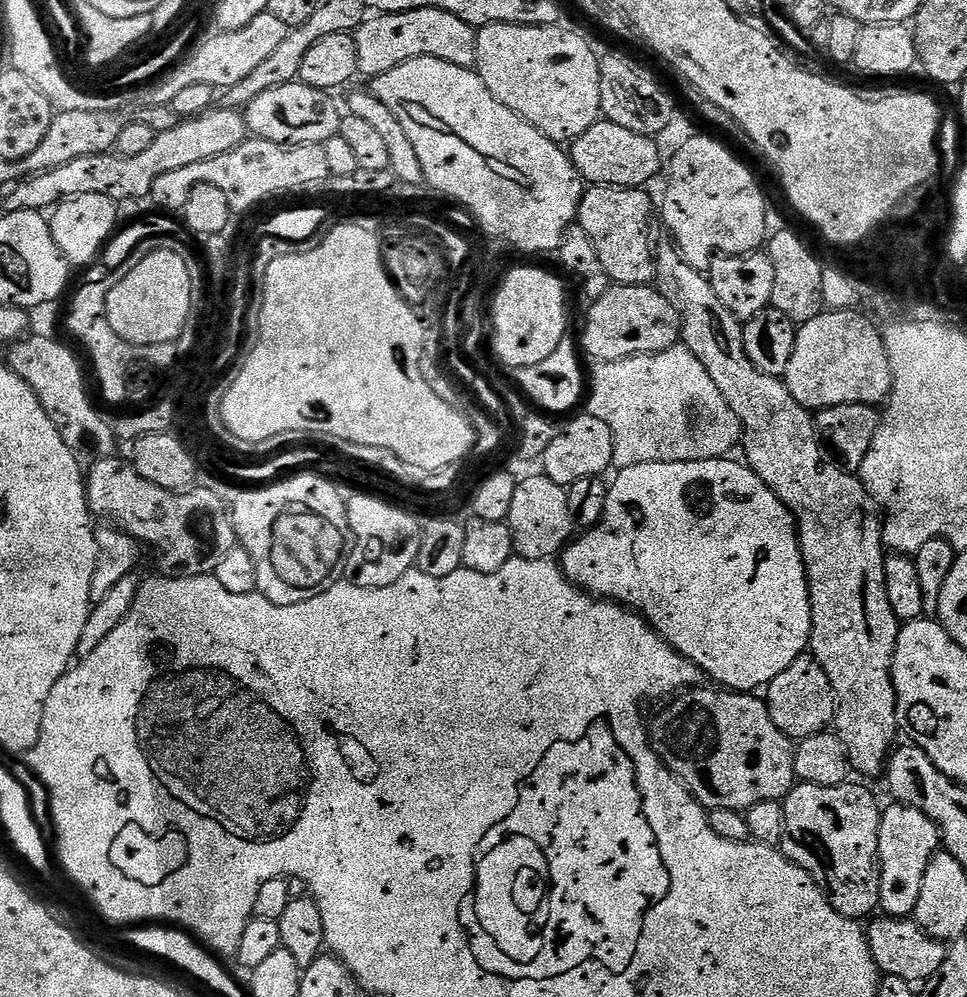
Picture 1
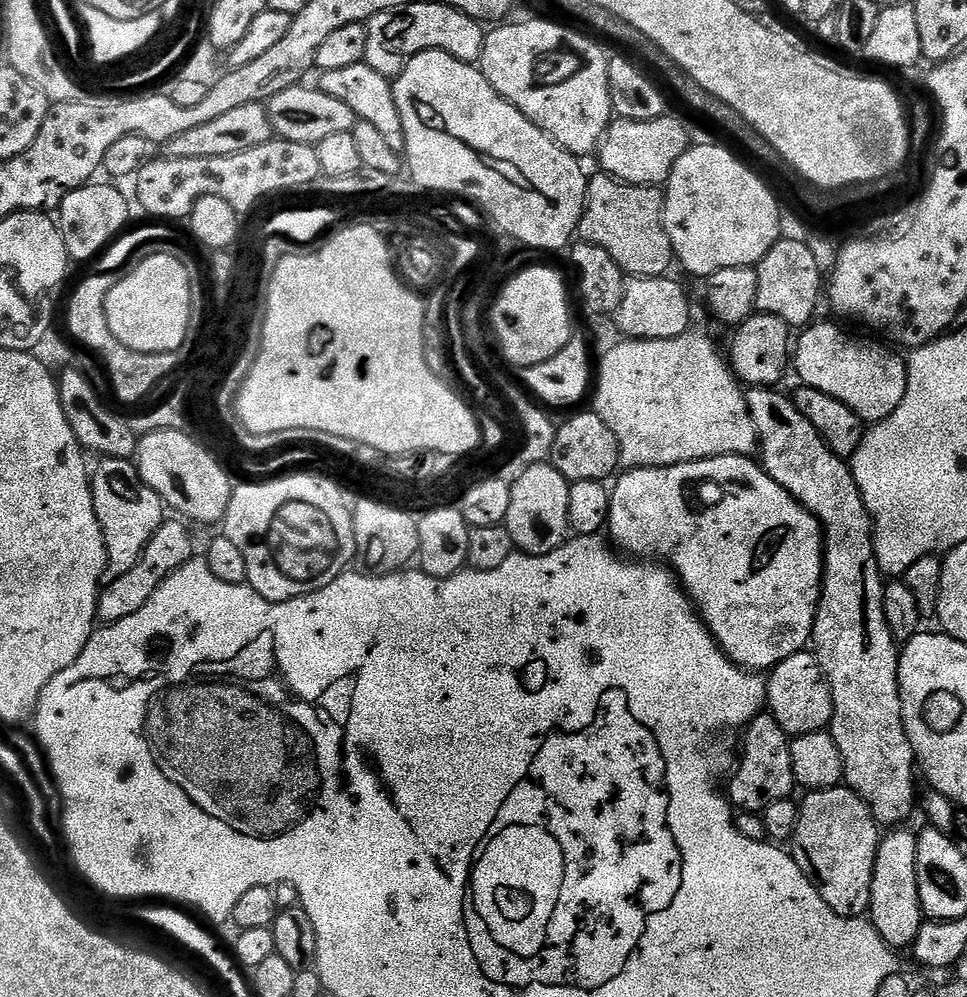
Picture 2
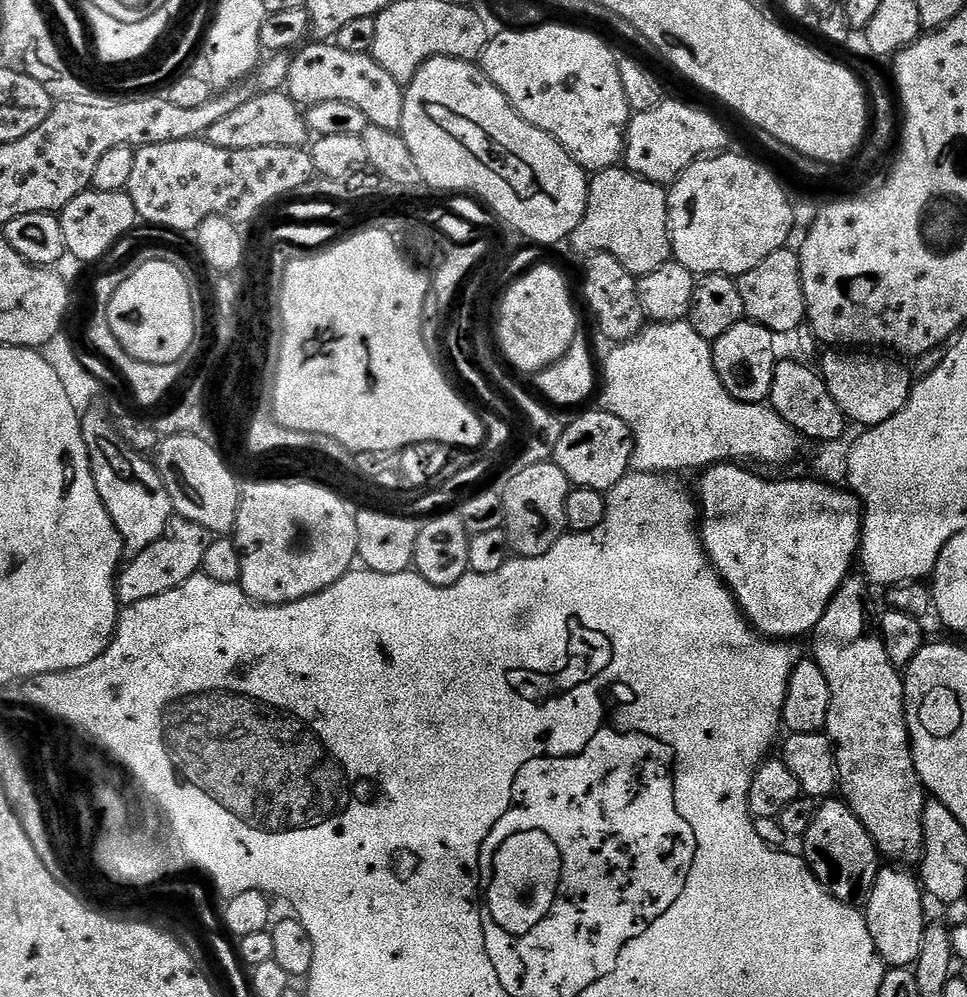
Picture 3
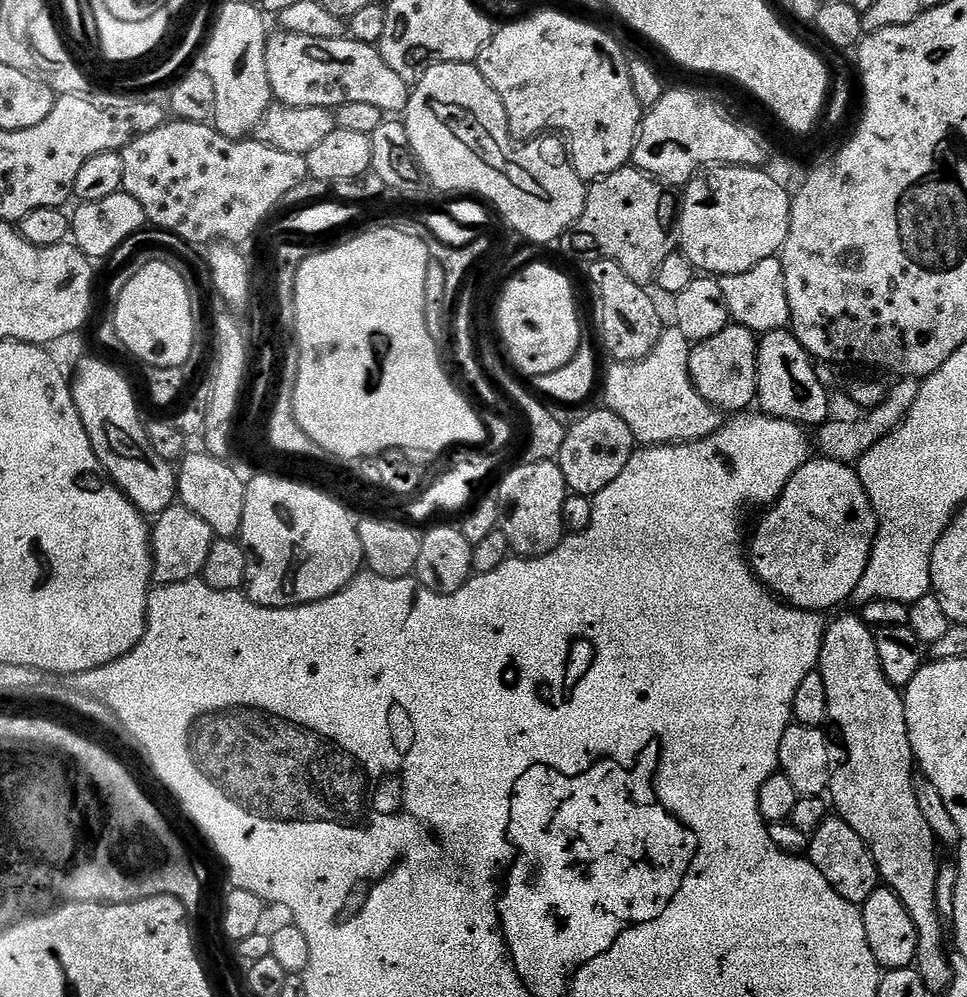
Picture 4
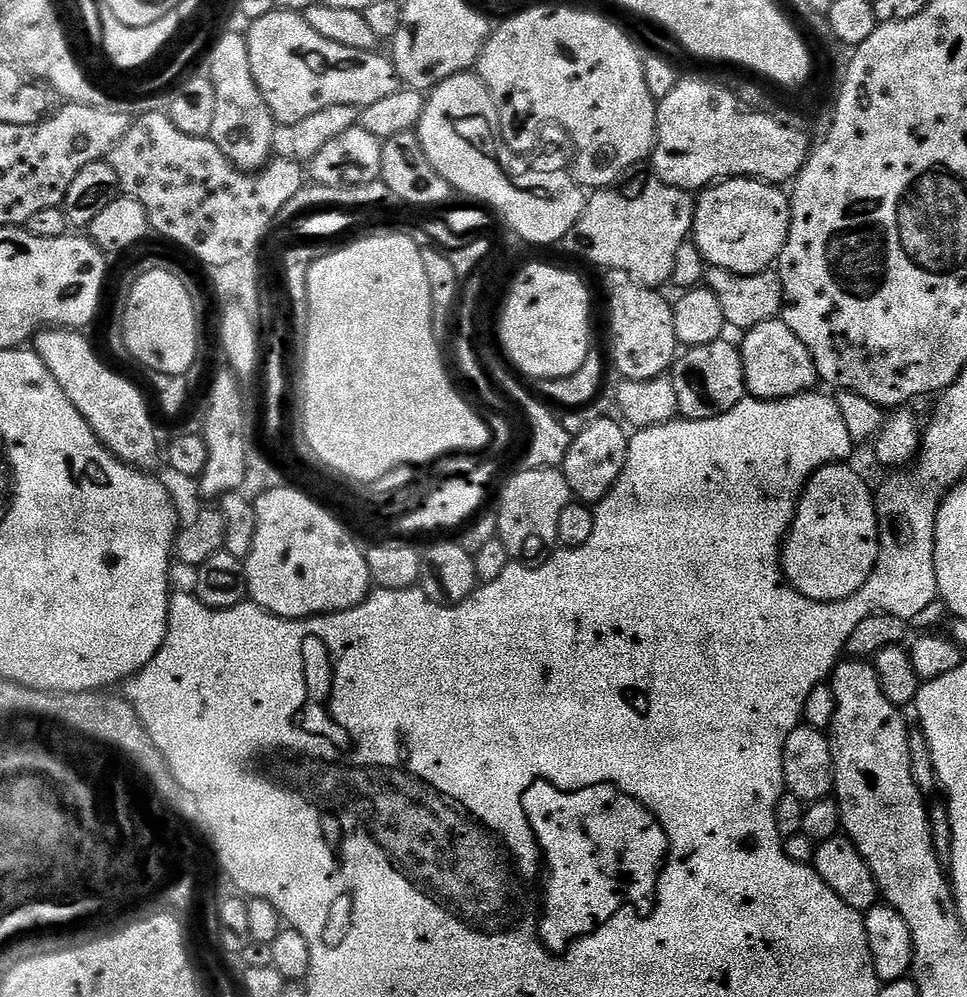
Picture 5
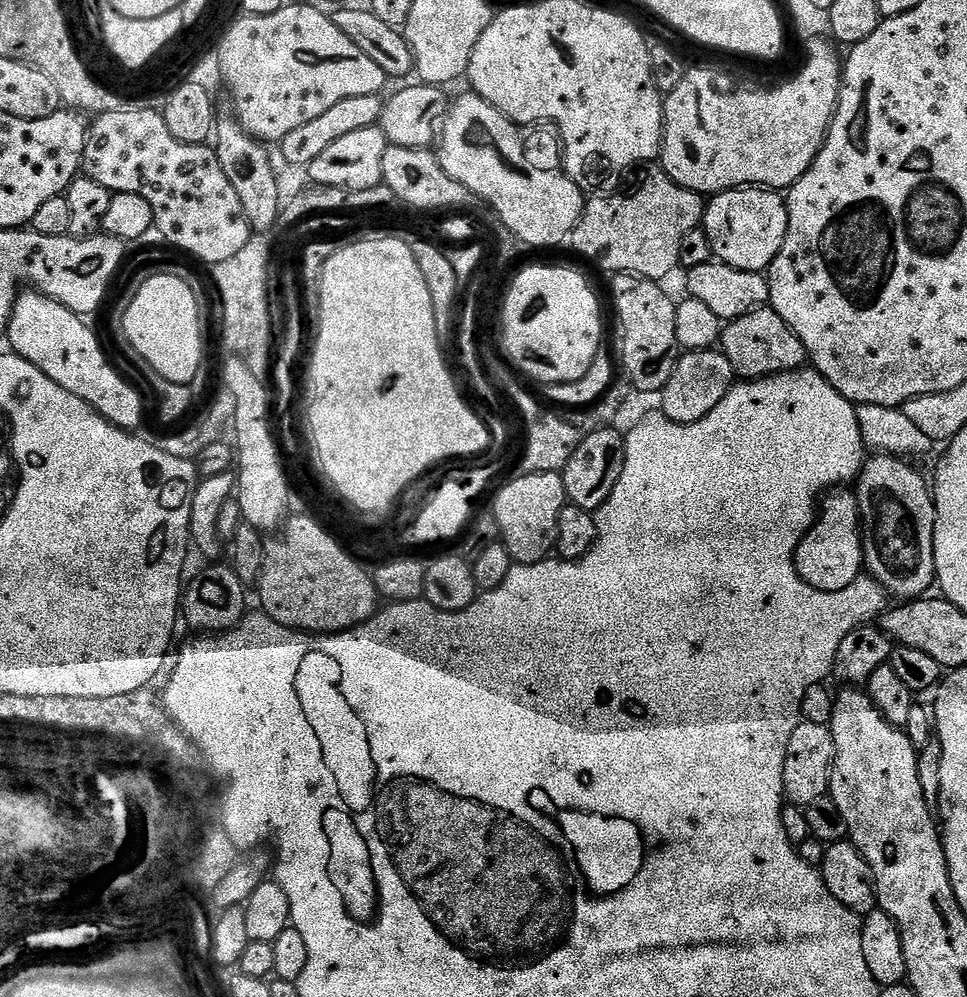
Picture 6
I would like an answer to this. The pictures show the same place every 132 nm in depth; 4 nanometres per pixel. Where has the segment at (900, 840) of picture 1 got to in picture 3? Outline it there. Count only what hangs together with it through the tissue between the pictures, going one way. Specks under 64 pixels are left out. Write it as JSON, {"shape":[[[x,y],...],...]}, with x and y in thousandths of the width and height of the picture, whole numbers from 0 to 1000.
{"shape":[[[914,869],[906,878],[904,889],[896,901],[893,920],[904,941],[904,949],[918,971],[937,971],[946,968],[953,953],[953,941],[958,930],[956,903],[958,896],[948,880],[935,869]]]}

